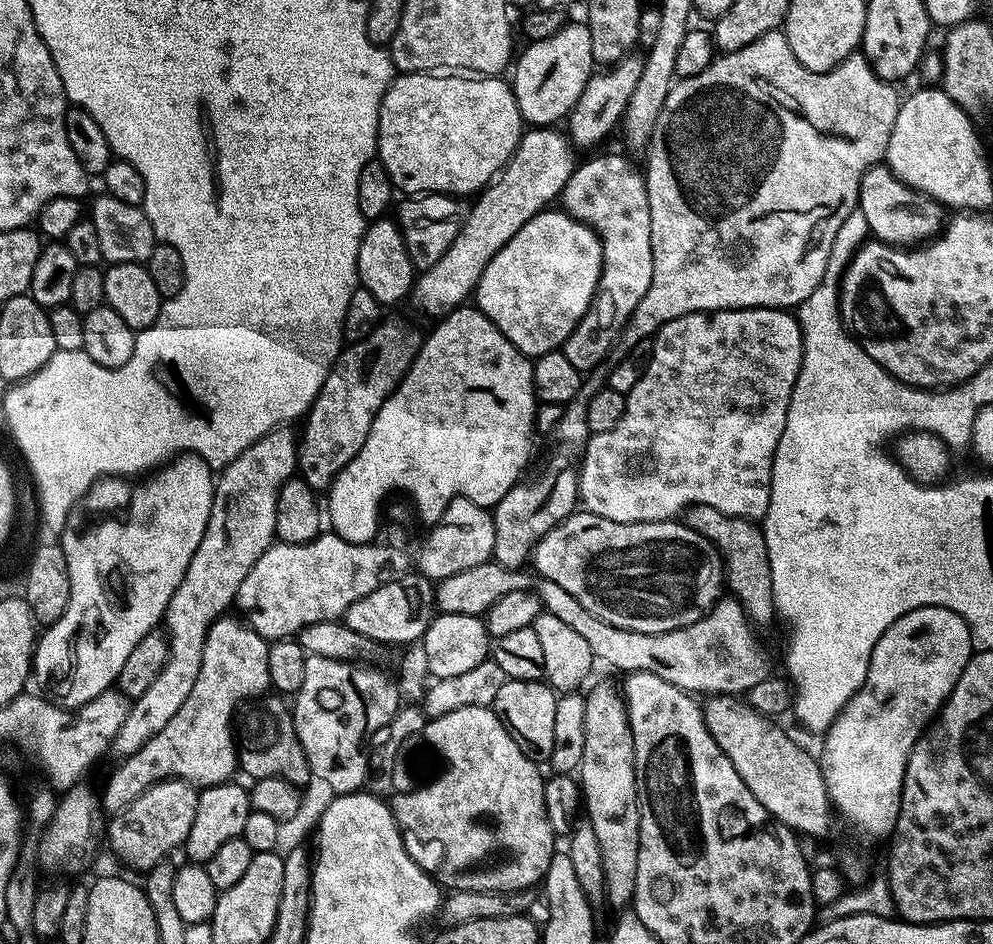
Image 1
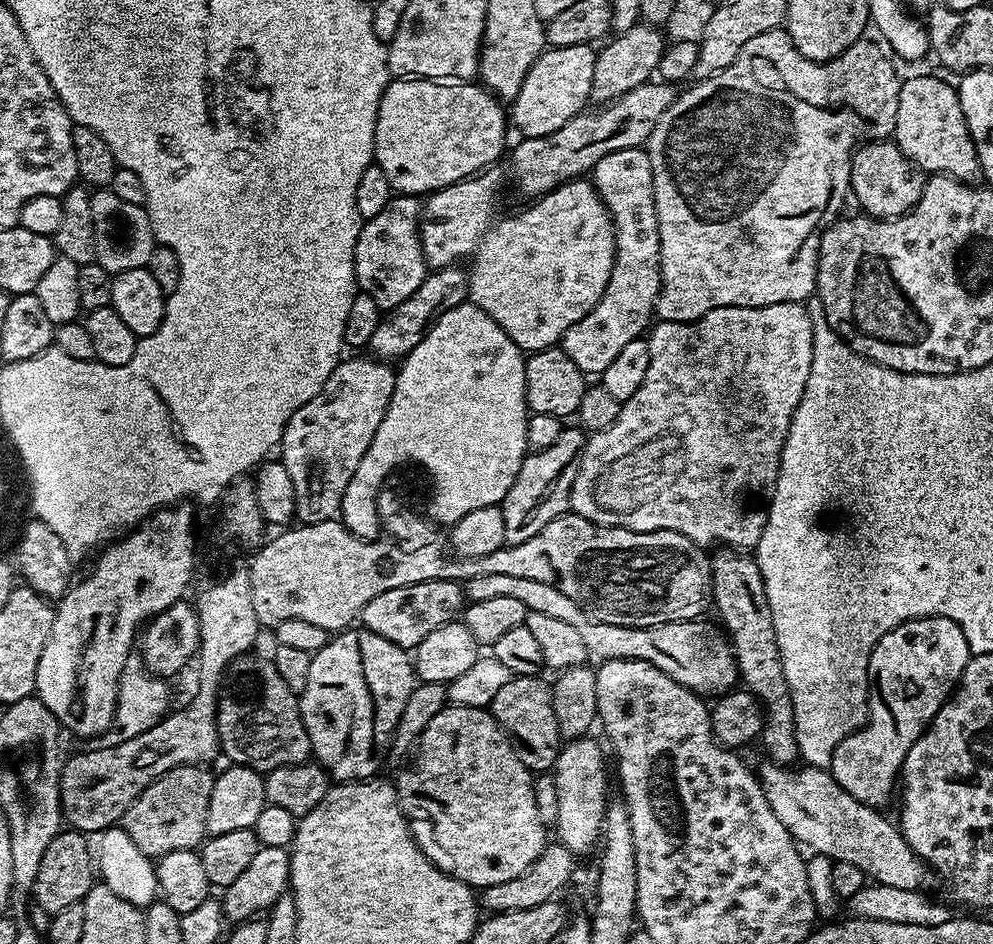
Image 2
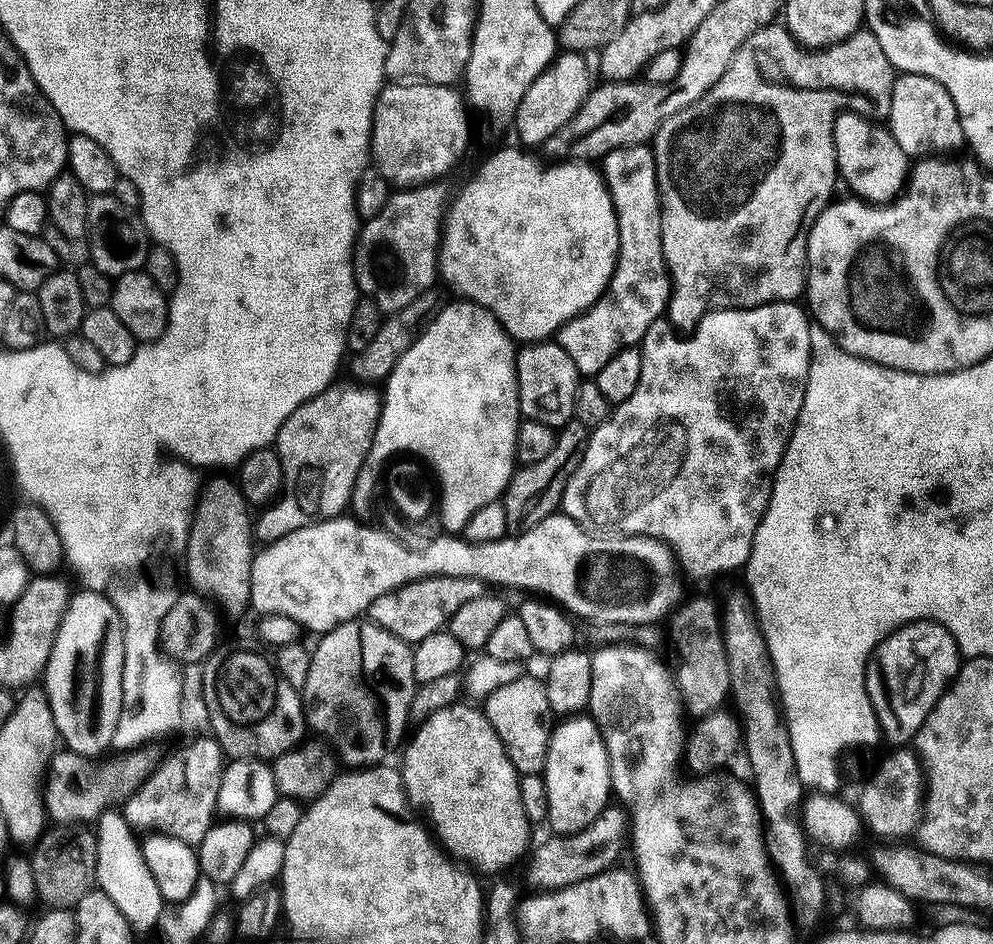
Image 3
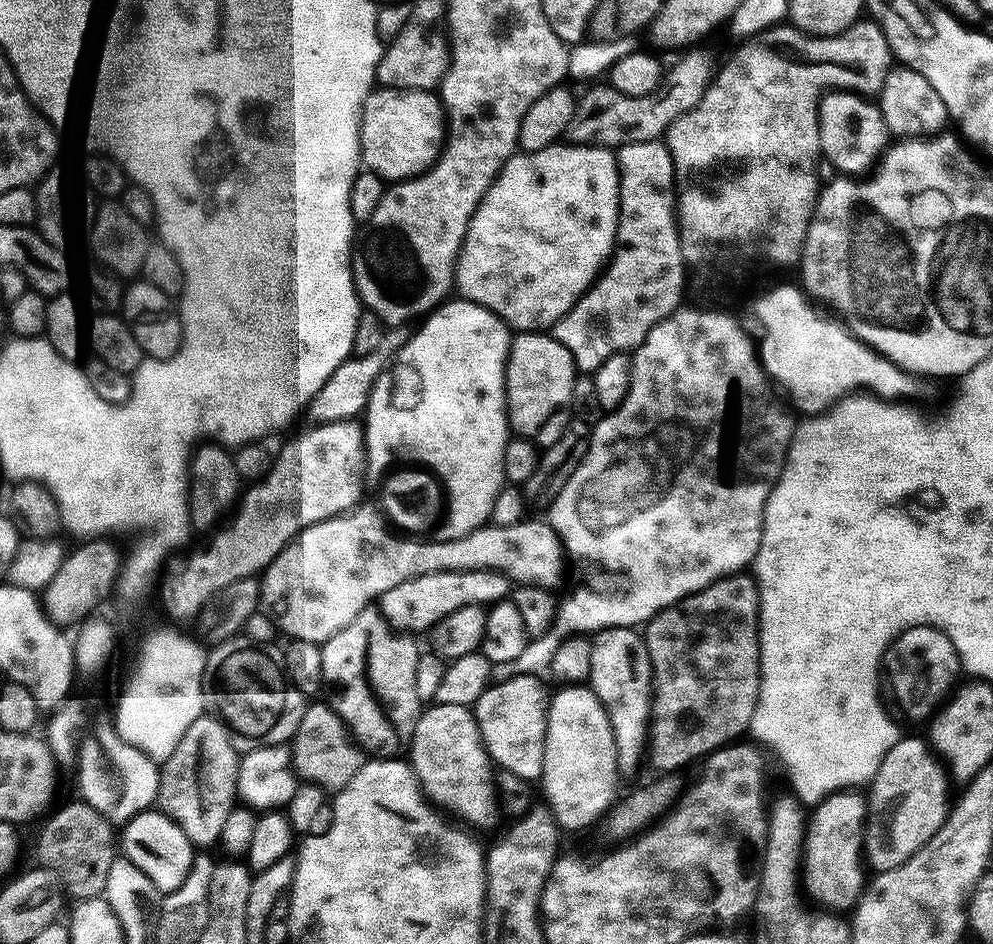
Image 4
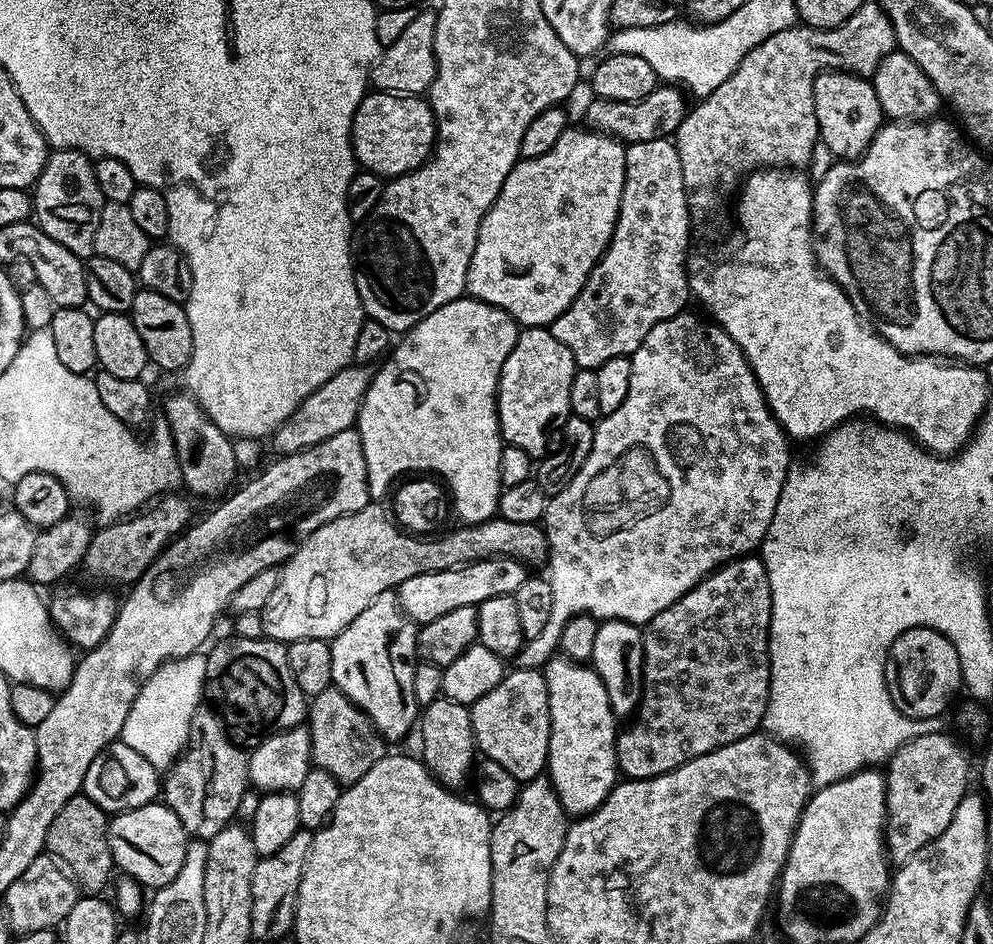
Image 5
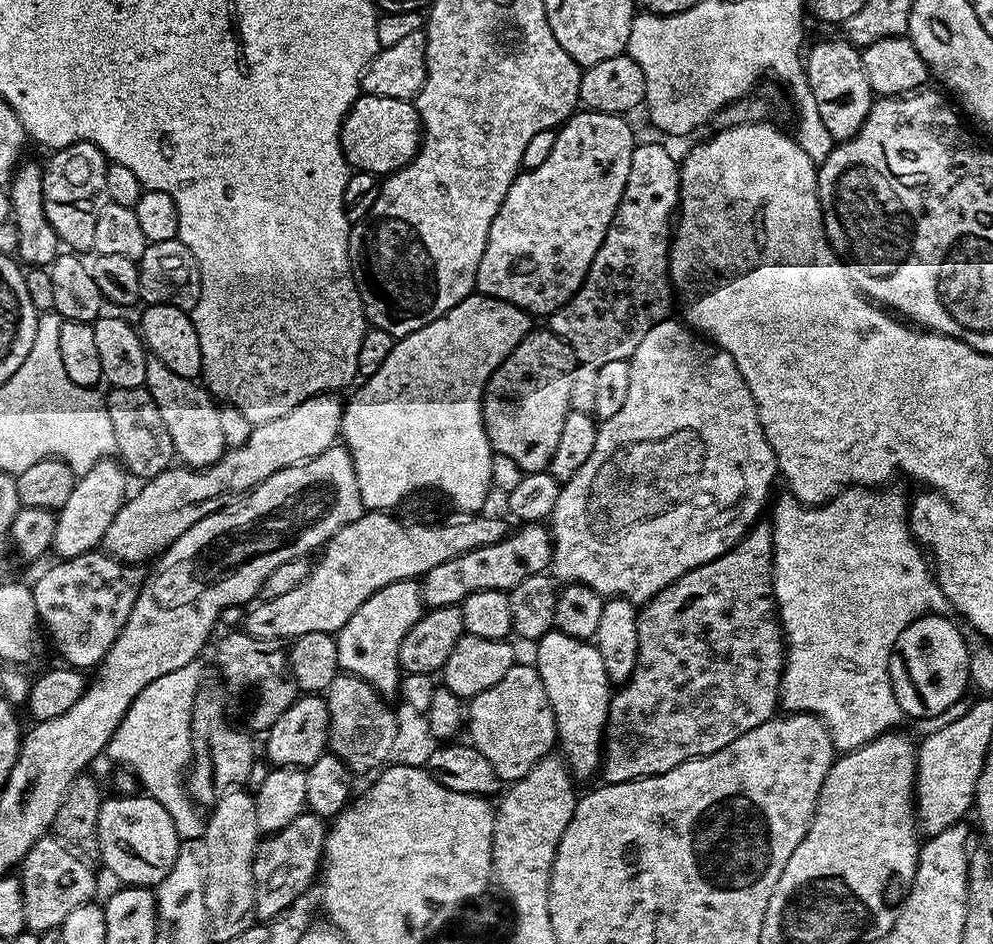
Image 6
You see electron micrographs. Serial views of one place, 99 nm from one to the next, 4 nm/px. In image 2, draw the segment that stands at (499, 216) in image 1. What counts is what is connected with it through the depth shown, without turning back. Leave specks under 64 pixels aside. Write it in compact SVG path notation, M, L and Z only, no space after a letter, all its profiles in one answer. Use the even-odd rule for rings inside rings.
M649 82L622 94L617 100L611 100L609 104L593 107L593 112L585 110L570 118L570 122L566 122L562 130L554 130L554 134L523 137L519 141L521 144L512 152L512 180L516 183L517 190L524 196L532 196L528 198L539 198L553 192L559 184L566 184L591 173L592 167L606 158L606 154L614 154L614 150L630 150L647 145L652 127L656 125L658 118L662 118L662 114L666 114L673 99L673 85L667 82ZM449 266L429 271L422 286L418 286L418 290L414 290L414 294L406 298L406 302L381 315L378 330L374 330L374 338L370 338L368 343L371 355L385 362L396 362L409 356L414 346L418 346L418 342L426 338L426 334L438 322L438 318L446 314L446 310L454 310L454 306L463 304L468 299L468 272L465 269Z

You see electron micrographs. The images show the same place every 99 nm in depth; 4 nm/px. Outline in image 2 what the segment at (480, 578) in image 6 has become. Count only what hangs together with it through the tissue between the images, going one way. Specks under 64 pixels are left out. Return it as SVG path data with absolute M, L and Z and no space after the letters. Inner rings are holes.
M455 580L414 582L410 586L386 590L386 594L378 594L378 598L370 598L358 620L368 631L394 642L399 648L414 650L430 630L438 630L438 626L449 623L455 617L452 615L461 611L465 600L463 587Z

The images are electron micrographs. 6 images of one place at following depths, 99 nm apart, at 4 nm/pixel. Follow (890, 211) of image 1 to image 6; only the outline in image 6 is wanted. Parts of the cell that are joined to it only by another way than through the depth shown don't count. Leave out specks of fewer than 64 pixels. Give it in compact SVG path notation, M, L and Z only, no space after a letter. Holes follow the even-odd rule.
M820 40L806 52L806 71L808 85L818 105L818 115L830 130L833 141L843 142L854 138L866 122L874 103L874 93L870 78L866 78L864 63L860 57L861 49L848 40Z

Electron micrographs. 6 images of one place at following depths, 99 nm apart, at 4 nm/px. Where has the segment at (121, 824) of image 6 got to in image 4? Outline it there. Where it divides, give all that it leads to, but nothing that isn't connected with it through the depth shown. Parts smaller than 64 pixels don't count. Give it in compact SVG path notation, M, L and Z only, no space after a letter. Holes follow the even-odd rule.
M159 810L140 812L133 820L123 825L122 832L124 832L122 850L126 858L134 862L134 864L138 866L138 870L142 870L142 874L146 874L146 878L150 878L150 882L154 882L154 886L161 894L178 890L178 886L182 886L182 882L186 882L186 874L190 874L190 870L192 869L194 845L190 843L186 838L186 834L169 816L164 815L164 813Z

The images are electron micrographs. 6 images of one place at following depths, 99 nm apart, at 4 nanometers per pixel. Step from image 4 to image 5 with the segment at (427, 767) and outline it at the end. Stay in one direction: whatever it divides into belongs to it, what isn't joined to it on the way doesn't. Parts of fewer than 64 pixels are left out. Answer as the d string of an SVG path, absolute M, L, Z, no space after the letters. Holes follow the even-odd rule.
M438 699L423 709L418 720L422 759L428 771L449 790L460 790L474 768L472 755L477 755L476 737L472 735L472 713L453 700Z

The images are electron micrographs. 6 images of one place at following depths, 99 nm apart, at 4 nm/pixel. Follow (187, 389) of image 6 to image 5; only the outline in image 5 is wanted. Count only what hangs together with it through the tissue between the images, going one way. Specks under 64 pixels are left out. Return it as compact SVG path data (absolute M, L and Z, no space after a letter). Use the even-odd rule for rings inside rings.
M184 390L179 391L165 402L163 419L172 433L172 446L176 449L180 478L183 487L185 489L188 487L187 491L193 497L205 496L206 499L215 501L233 487L232 482L238 475L234 462L233 437L218 430L218 426L210 422L210 418L204 413L195 396Z

